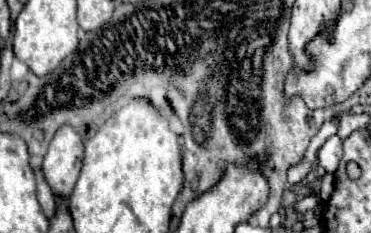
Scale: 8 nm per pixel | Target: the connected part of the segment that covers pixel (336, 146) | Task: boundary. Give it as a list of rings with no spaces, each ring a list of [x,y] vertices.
[[[332,136],[332,138],[328,138],[326,144],[318,150],[318,162],[320,162],[320,166],[322,166],[326,172],[334,174],[336,168],[338,168],[338,164],[340,164],[340,158],[342,158],[342,140],[340,140],[338,136]]]

